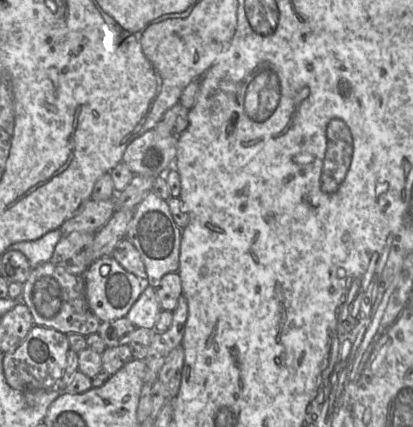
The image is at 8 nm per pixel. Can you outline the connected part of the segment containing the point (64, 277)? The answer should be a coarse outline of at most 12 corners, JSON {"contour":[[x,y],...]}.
{"contour":[[31,269],[21,301],[34,325],[97,333],[83,275]]}

